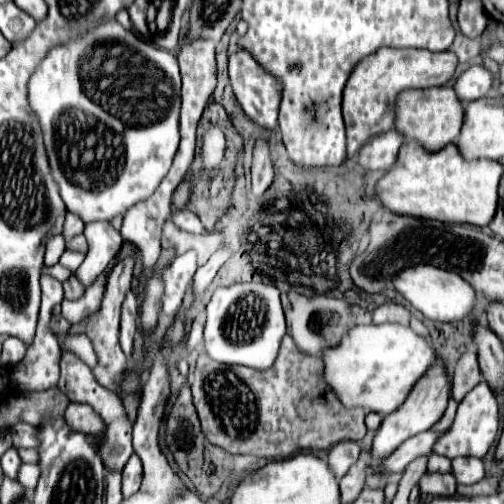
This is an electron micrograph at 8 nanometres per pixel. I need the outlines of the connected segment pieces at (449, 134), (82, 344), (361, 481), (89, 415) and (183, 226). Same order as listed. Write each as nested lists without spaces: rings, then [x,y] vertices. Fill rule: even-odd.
[[[451,85],[431,89],[409,89],[397,99],[397,129],[407,139],[417,139],[429,151],[441,151],[441,147],[453,143],[461,133],[465,121],[465,105],[457,97]]]
[[[57,335],[59,341],[63,341],[63,347],[73,351],[75,355],[79,355],[81,361],[85,361],[89,367],[95,367],[97,365],[97,357],[95,357],[95,351],[93,351],[93,345],[89,343],[89,339],[85,339],[85,335]]]
[[[361,451],[359,455],[359,461],[347,471],[347,475],[339,481],[339,487],[341,487],[341,501],[343,503],[351,503],[361,487],[365,485],[365,477],[367,477],[367,465],[369,465],[369,453],[367,451]]]
[[[69,403],[67,411],[65,411],[65,417],[69,419],[69,425],[85,435],[91,435],[91,437],[99,437],[103,435],[105,431],[105,425],[103,421],[99,419],[99,415],[89,407],[89,405],[81,405],[81,403]]]
[[[179,211],[173,215],[173,223],[181,229],[181,231],[187,231],[187,233],[205,233],[199,217],[191,211]]]

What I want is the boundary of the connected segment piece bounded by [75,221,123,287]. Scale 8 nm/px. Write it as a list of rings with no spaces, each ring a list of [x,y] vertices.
[[[95,221],[85,225],[85,237],[89,243],[89,251],[85,255],[85,261],[75,271],[79,281],[87,287],[91,285],[109,265],[109,261],[117,255],[121,249],[121,235],[111,227],[107,221]]]

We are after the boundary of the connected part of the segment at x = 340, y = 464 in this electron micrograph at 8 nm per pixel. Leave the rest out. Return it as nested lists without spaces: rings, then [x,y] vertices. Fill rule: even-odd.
[[[341,441],[341,443],[337,443],[331,449],[331,453],[329,453],[329,467],[333,467],[337,479],[341,479],[345,475],[345,471],[357,461],[359,451],[361,451],[361,447],[355,441]]]

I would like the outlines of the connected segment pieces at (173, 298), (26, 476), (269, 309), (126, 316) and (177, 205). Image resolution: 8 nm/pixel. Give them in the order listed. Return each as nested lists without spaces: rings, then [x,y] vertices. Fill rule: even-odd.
[[[187,251],[182,255],[177,255],[169,267],[163,269],[163,283],[165,283],[165,293],[163,293],[162,311],[175,315],[183,303],[185,291],[197,271],[197,255],[195,251]]]
[[[23,463],[23,465],[19,467],[17,481],[19,481],[25,489],[33,491],[33,487],[37,485],[37,479],[39,479],[39,467],[37,467],[35,463]]]
[[[239,283],[215,289],[207,305],[205,351],[211,359],[227,365],[269,369],[277,359],[277,345],[285,335],[285,317],[277,287],[261,283]]]
[[[129,291],[125,297],[125,305],[121,309],[121,347],[127,359],[133,357],[135,337],[139,333],[139,297]]]
[[[183,181],[183,183],[179,185],[179,189],[175,191],[175,195],[173,195],[173,209],[175,209],[175,211],[183,209],[185,203],[187,203],[187,197],[189,197],[189,183]]]

